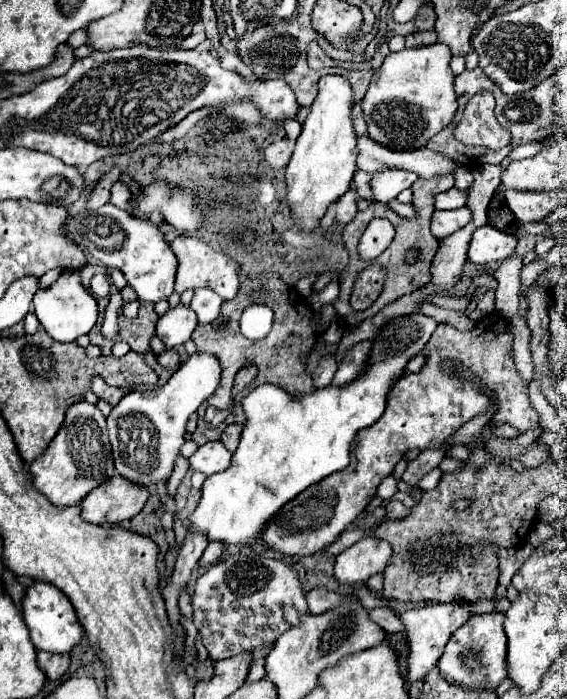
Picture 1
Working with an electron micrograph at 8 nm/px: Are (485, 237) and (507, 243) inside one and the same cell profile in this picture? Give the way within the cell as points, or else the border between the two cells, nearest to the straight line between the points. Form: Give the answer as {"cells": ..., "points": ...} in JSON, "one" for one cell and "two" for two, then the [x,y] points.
{"cells":"one","points":[[496,240]]}

